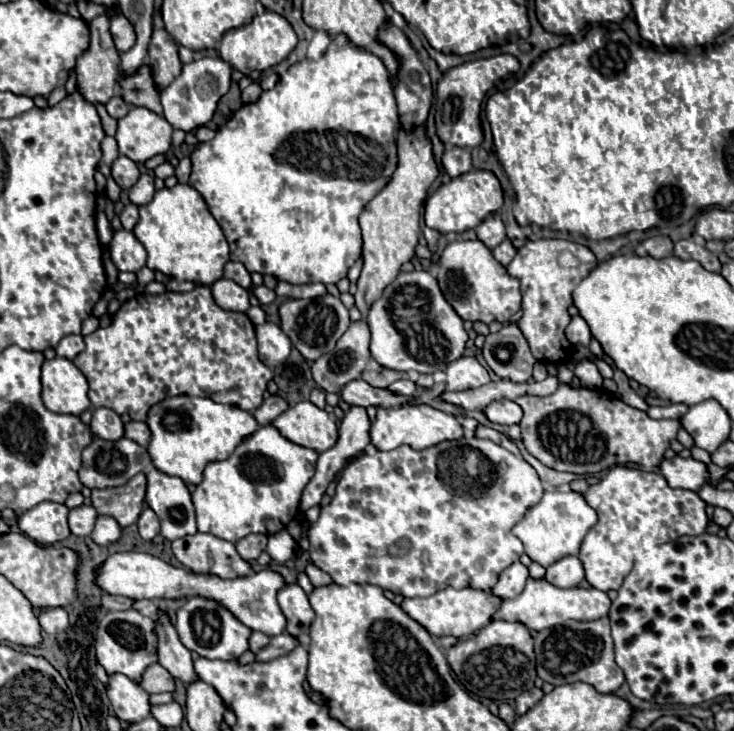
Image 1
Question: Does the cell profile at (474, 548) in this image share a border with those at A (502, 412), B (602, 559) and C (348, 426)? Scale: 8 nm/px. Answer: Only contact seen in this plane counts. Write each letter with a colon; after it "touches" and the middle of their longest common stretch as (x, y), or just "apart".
A: apart
B: apart
C: touches (349, 460)

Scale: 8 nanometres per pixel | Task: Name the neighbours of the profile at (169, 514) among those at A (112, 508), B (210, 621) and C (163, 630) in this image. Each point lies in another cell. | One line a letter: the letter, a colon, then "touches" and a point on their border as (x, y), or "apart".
A: touches (146, 486)
B: apart
C: apart

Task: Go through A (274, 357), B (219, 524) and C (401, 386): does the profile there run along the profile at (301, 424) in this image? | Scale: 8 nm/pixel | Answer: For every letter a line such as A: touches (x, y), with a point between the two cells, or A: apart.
A: apart
B: touches (293, 441)
C: apart

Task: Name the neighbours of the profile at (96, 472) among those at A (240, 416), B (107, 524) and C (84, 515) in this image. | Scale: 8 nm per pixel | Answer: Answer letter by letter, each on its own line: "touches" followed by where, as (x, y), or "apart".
A: touches (149, 456)
B: apart
C: apart

